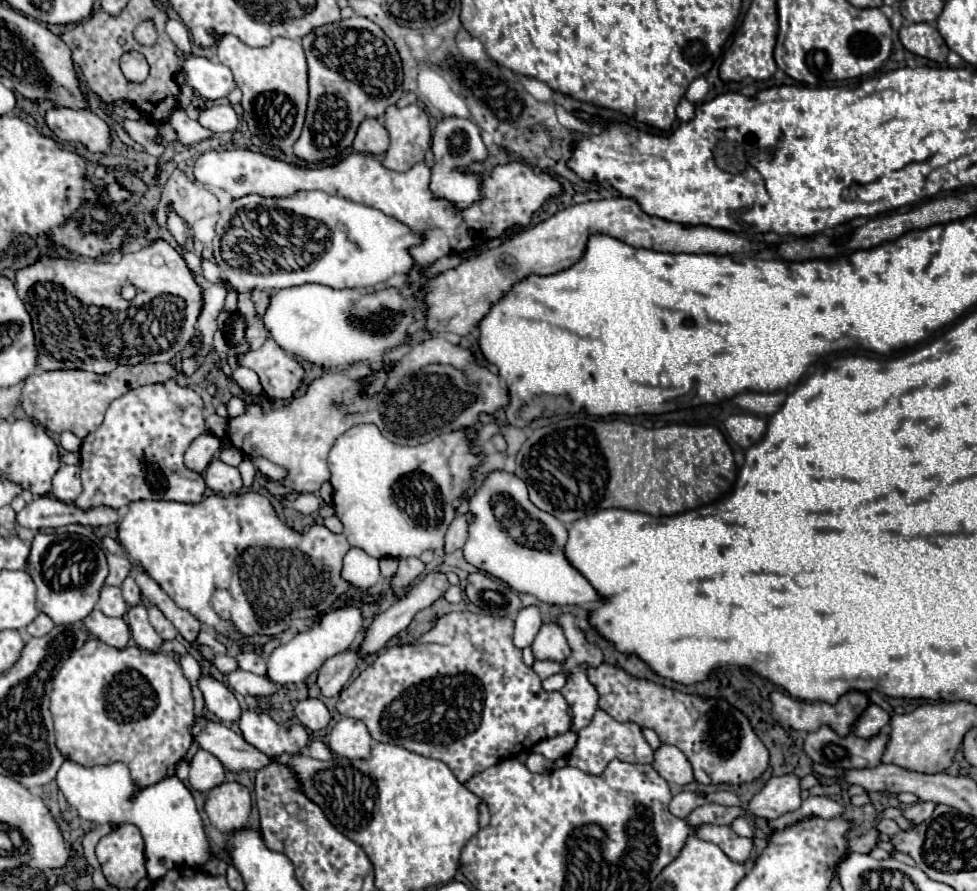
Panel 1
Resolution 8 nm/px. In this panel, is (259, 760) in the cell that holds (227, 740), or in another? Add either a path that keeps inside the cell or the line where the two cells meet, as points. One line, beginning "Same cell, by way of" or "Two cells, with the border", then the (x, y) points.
Same cell, by way of (230, 753)

